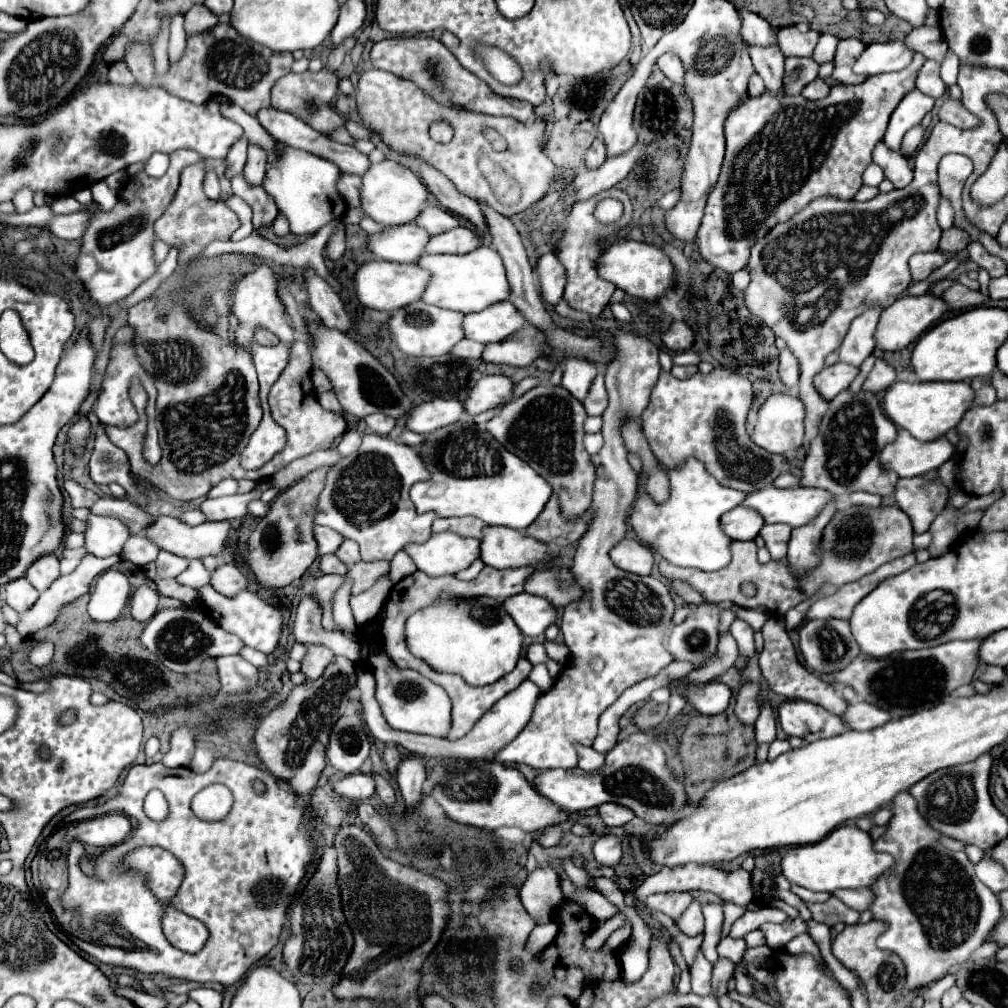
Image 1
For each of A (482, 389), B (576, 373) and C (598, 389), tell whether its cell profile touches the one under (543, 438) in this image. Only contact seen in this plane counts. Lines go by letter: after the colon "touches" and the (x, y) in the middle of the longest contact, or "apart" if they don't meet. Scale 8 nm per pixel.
A: touches (504, 404)
B: touches (571, 393)
C: touches (584, 408)

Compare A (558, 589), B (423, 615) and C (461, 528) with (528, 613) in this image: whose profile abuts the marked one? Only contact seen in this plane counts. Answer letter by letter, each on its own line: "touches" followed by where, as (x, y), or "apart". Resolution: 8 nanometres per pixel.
A: touches (542, 597)
B: touches (512, 619)
C: apart

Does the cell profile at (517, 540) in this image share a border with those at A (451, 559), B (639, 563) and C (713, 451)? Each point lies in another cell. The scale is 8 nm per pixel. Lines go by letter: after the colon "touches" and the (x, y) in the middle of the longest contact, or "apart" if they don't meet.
A: touches (479, 549)
B: apart
C: apart

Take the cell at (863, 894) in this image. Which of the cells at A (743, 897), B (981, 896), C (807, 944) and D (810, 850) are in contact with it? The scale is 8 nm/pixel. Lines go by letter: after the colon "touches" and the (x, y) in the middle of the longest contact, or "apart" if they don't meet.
A: apart
B: touches (873, 897)
C: apart
D: touches (852, 888)

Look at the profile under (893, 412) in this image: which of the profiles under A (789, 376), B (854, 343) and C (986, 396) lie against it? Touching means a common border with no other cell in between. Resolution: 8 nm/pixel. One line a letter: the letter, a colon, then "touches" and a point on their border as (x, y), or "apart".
A: apart
B: apart
C: touches (973, 395)

